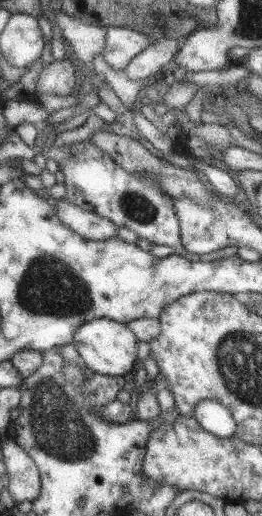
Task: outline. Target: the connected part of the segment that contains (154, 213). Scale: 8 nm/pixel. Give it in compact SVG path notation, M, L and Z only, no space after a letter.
M97 135L84 142L70 144L68 160L62 160L59 169L66 177L66 192L62 199L84 211L96 212L110 219L120 227L128 227L137 237L147 239L156 245L169 245L178 255L194 261L212 262L236 255L237 246L228 245L222 249L197 254L188 251L180 238L180 222L174 210L174 201L161 191L161 186L149 177L135 177L126 172L118 162L114 161L106 151L98 145Z

